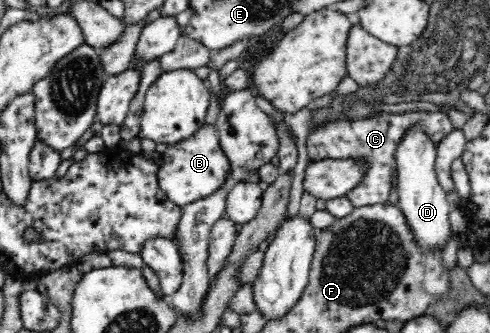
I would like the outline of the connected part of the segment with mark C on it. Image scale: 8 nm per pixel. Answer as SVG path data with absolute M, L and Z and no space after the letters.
M439 103L435 111L411 111L404 114L390 114L380 112L362 119L351 119L346 115L339 115L333 119L323 121L319 126L310 125L307 142L305 143L307 155L310 160L363 160L365 171L361 181L346 193L354 207L366 205L387 204L391 189L395 187L397 177L396 151L403 137L419 125L423 132L436 145L443 137L454 131L448 111L457 109L450 103Z

